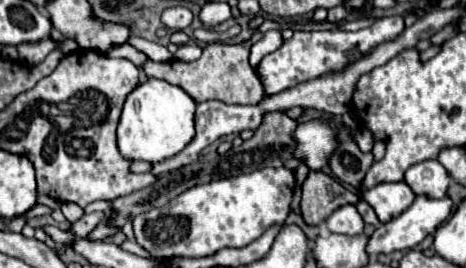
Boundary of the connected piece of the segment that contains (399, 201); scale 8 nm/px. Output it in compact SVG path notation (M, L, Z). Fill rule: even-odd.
M399 181L399 183L375 185L373 189L363 191L361 199L373 207L373 211L381 223L387 223L393 217L401 215L413 203L415 193L411 191L411 187L407 183Z

